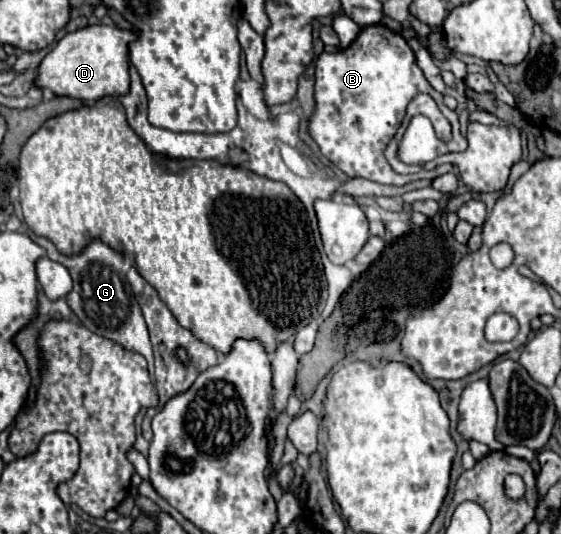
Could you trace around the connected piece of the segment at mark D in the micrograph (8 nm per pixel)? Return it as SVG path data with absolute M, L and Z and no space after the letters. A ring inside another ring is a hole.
M88 25L64 35L56 47L42 59L34 85L50 89L54 95L74 97L84 103L98 101L106 95L124 95L130 87L128 43L136 35L112 25Z

